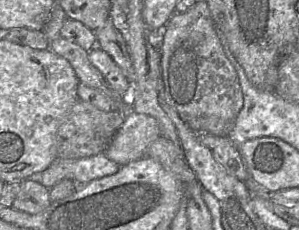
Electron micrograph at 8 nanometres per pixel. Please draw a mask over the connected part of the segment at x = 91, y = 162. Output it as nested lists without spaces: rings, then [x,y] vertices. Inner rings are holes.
[[[101,152],[77,159],[55,159],[37,177],[28,179],[36,179],[48,189],[51,189],[64,178],[72,179],[80,185],[84,185],[92,180],[113,175],[121,167],[118,163],[110,160],[105,152]]]

